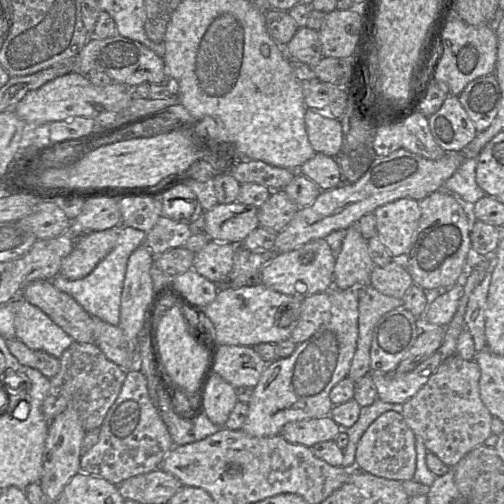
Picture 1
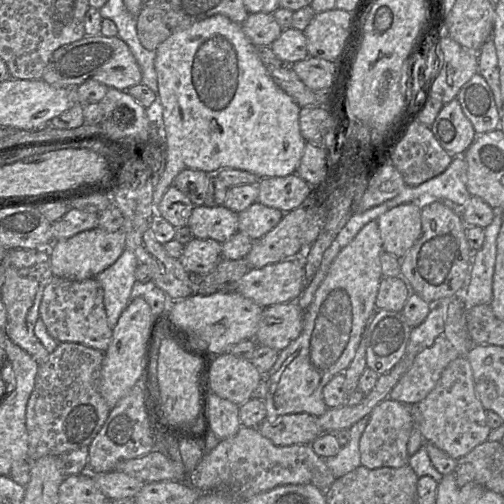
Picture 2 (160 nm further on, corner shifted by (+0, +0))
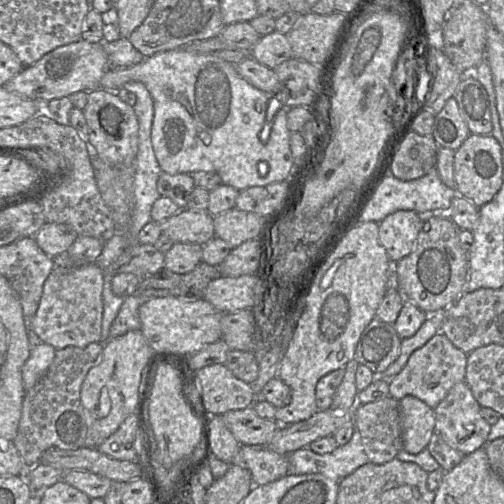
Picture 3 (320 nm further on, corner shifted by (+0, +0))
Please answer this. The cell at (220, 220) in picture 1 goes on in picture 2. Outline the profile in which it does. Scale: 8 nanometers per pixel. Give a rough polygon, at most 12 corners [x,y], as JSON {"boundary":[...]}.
{"boundary":[[195,206],[187,227],[194,238],[223,244],[238,232],[238,213]]}

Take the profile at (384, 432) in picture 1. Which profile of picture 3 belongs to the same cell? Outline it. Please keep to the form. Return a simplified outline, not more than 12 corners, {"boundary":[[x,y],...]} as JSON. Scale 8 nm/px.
{"boundary":[[398,400],[357,404],[369,463],[403,449]]}

